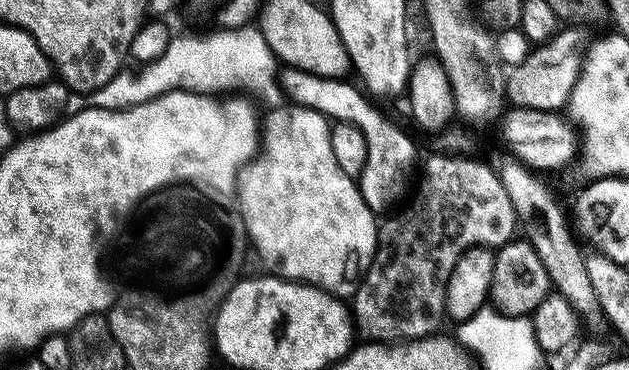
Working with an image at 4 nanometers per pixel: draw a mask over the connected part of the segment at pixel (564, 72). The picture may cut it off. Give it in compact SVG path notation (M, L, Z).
M556 32L550 40L536 44L520 65L510 66L507 77L507 97L512 106L521 109L559 111L567 104L575 81L579 77L581 53L575 50L575 37L571 33Z

